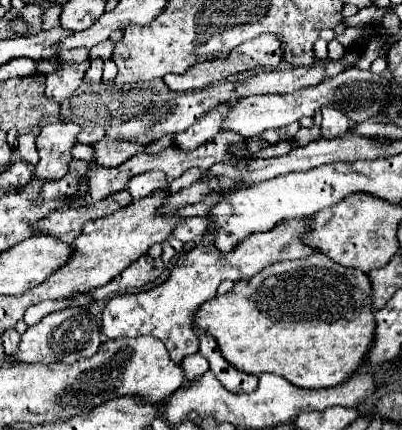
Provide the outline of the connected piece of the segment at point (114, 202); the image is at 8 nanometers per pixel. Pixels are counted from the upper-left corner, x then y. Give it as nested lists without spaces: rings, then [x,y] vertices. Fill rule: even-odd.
[[[121,190],[119,194],[111,194],[111,198],[103,198],[89,206],[79,208],[61,208],[47,218],[39,222],[39,230],[43,234],[53,234],[61,242],[71,244],[77,234],[81,234],[81,226],[89,220],[97,220],[105,214],[111,214],[113,210],[119,210],[131,202],[131,196],[127,190]]]

